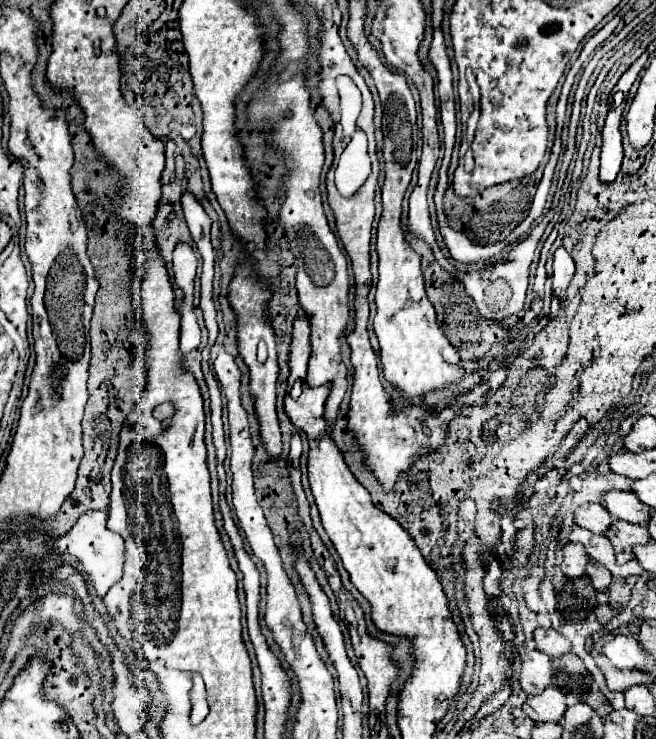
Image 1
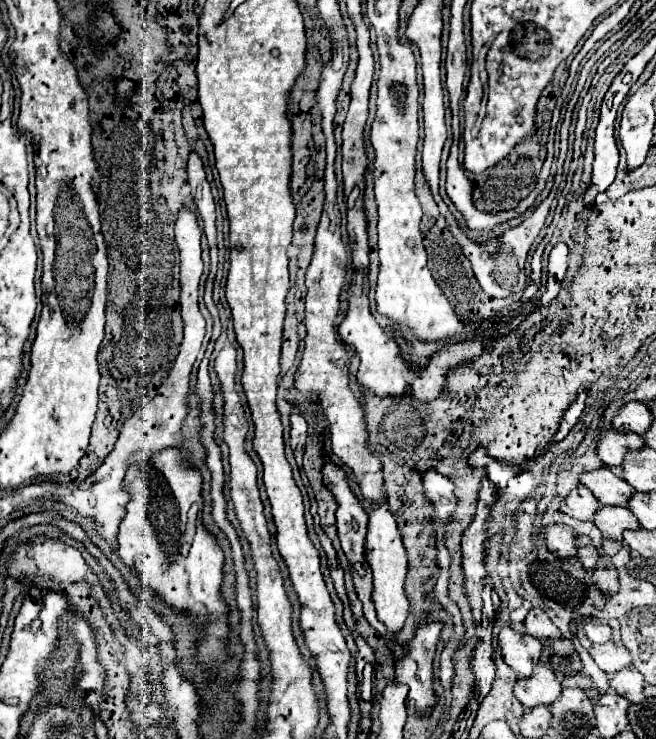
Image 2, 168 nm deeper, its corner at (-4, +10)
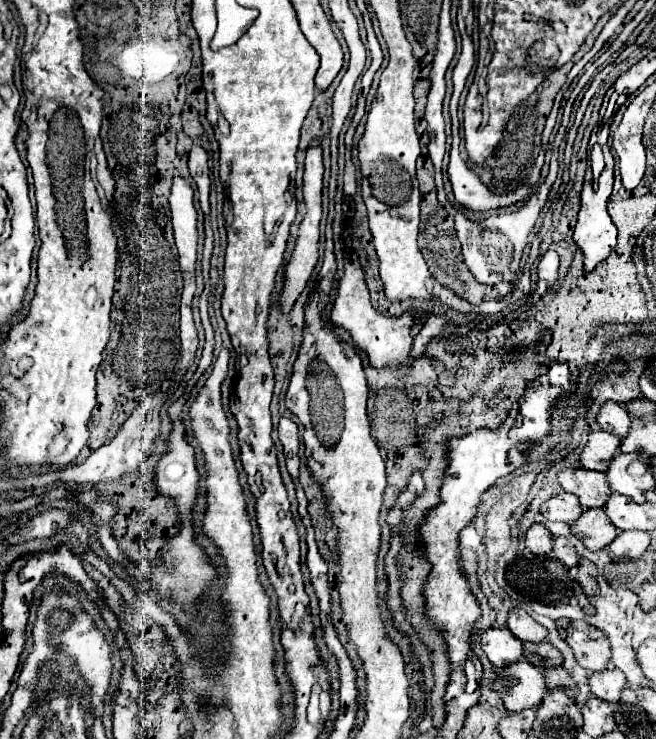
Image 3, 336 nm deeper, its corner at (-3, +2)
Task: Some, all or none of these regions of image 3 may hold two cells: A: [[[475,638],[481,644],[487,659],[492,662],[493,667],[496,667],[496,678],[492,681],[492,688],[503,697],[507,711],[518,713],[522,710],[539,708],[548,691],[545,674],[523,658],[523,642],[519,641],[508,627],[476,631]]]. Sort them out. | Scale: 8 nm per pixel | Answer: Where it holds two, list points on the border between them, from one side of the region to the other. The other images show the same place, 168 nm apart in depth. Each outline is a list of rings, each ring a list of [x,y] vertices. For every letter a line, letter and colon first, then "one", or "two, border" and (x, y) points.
A: two, border (522, 658), (506, 667), (496, 669)

